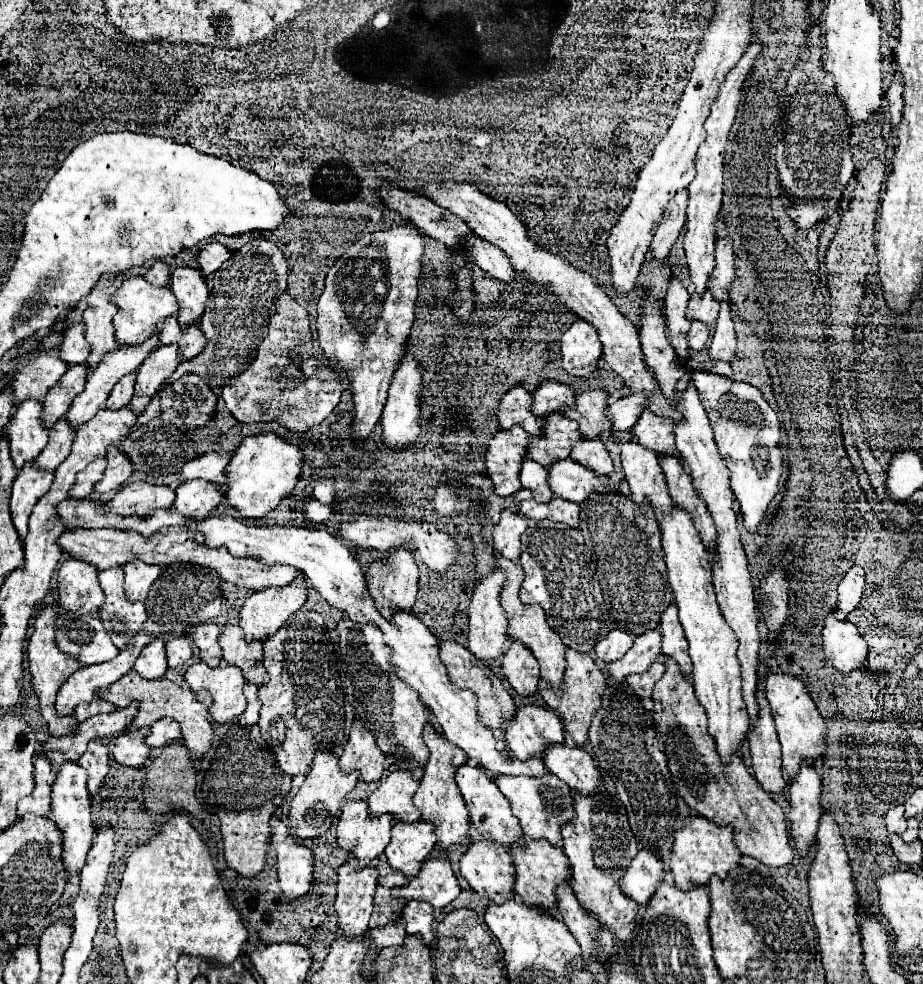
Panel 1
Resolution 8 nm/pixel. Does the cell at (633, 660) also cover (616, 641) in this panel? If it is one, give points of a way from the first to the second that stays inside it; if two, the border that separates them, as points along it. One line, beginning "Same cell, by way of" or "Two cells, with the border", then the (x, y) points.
Two cells, with the border (603, 666), (605, 664), (613, 664), (614, 661), (620, 660), (622, 657), (624, 657), (624, 655), (630, 650), (630, 647), (632, 647), (634, 638)

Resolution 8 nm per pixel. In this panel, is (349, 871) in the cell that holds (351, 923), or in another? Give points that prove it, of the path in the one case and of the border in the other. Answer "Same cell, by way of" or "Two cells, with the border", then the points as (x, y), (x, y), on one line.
Same cell, by way of (353, 915), (345, 879), (343, 872)

